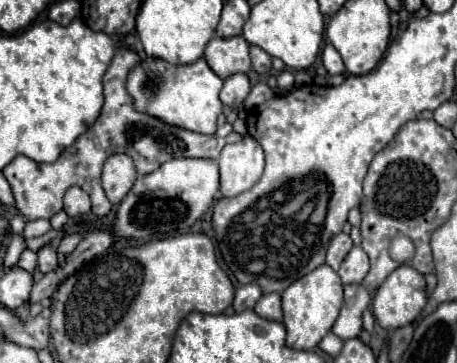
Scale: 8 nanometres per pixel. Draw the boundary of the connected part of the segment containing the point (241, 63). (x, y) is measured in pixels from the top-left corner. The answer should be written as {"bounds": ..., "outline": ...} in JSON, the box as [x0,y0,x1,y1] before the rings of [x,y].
{"bounds":[204,35,252,77],"outline":[[[216,35],[206,45],[204,59],[218,77],[230,77],[232,73],[248,73],[252,69],[248,49],[248,41],[240,35],[228,39]]]}

